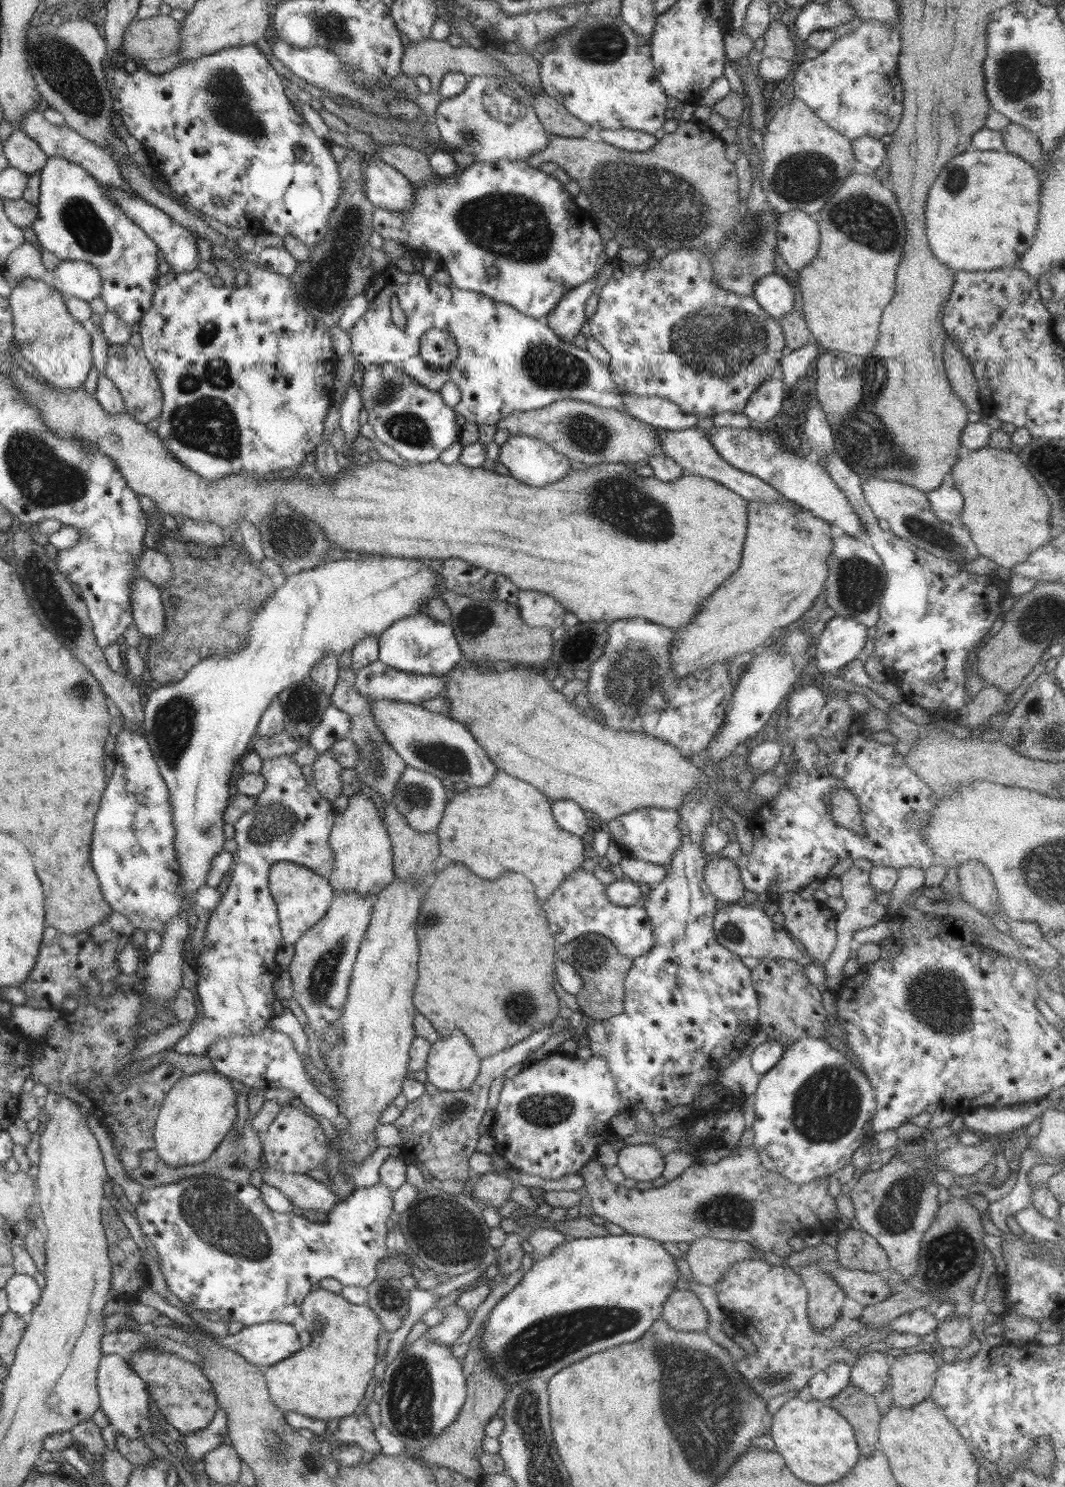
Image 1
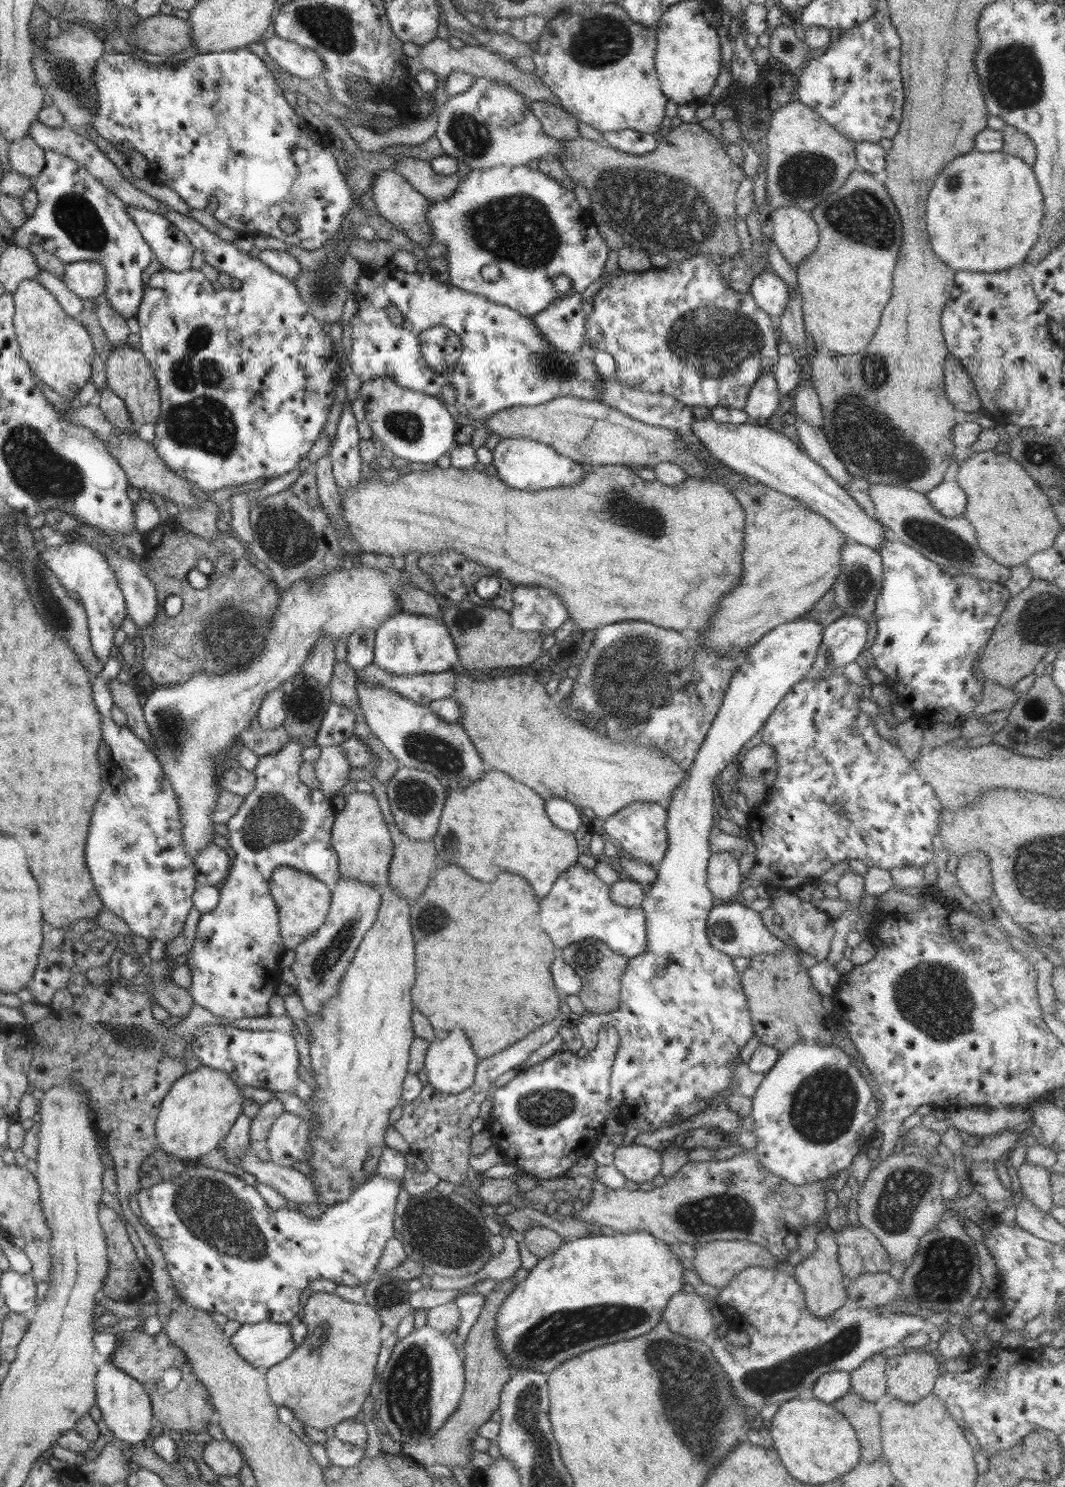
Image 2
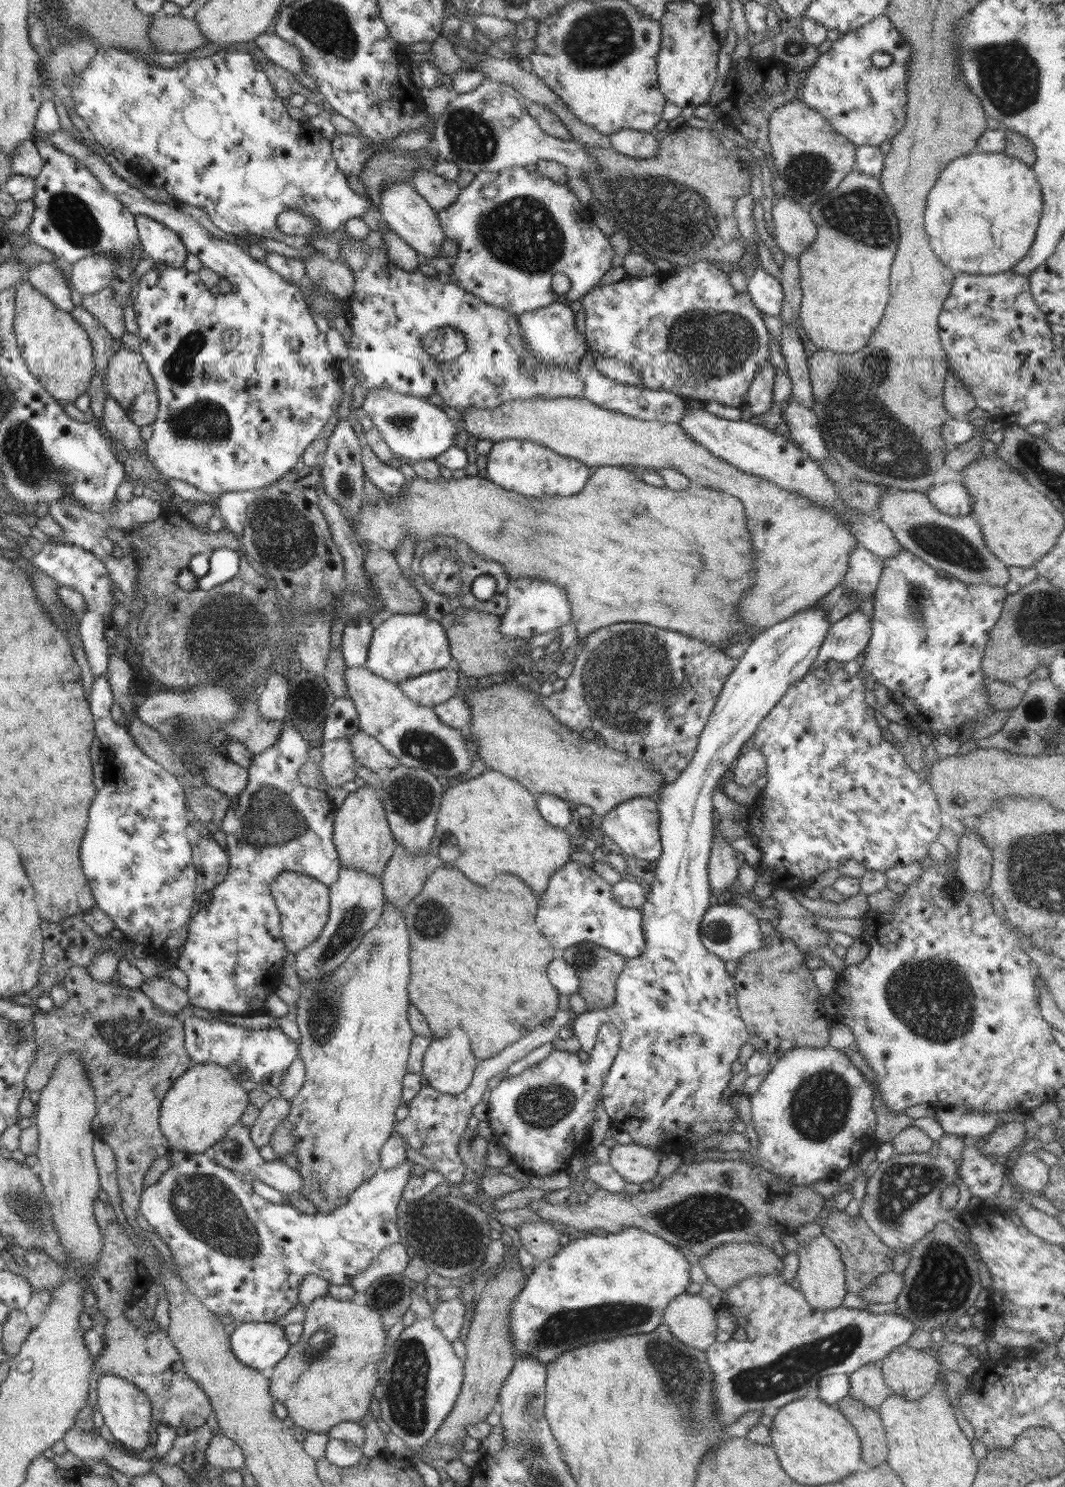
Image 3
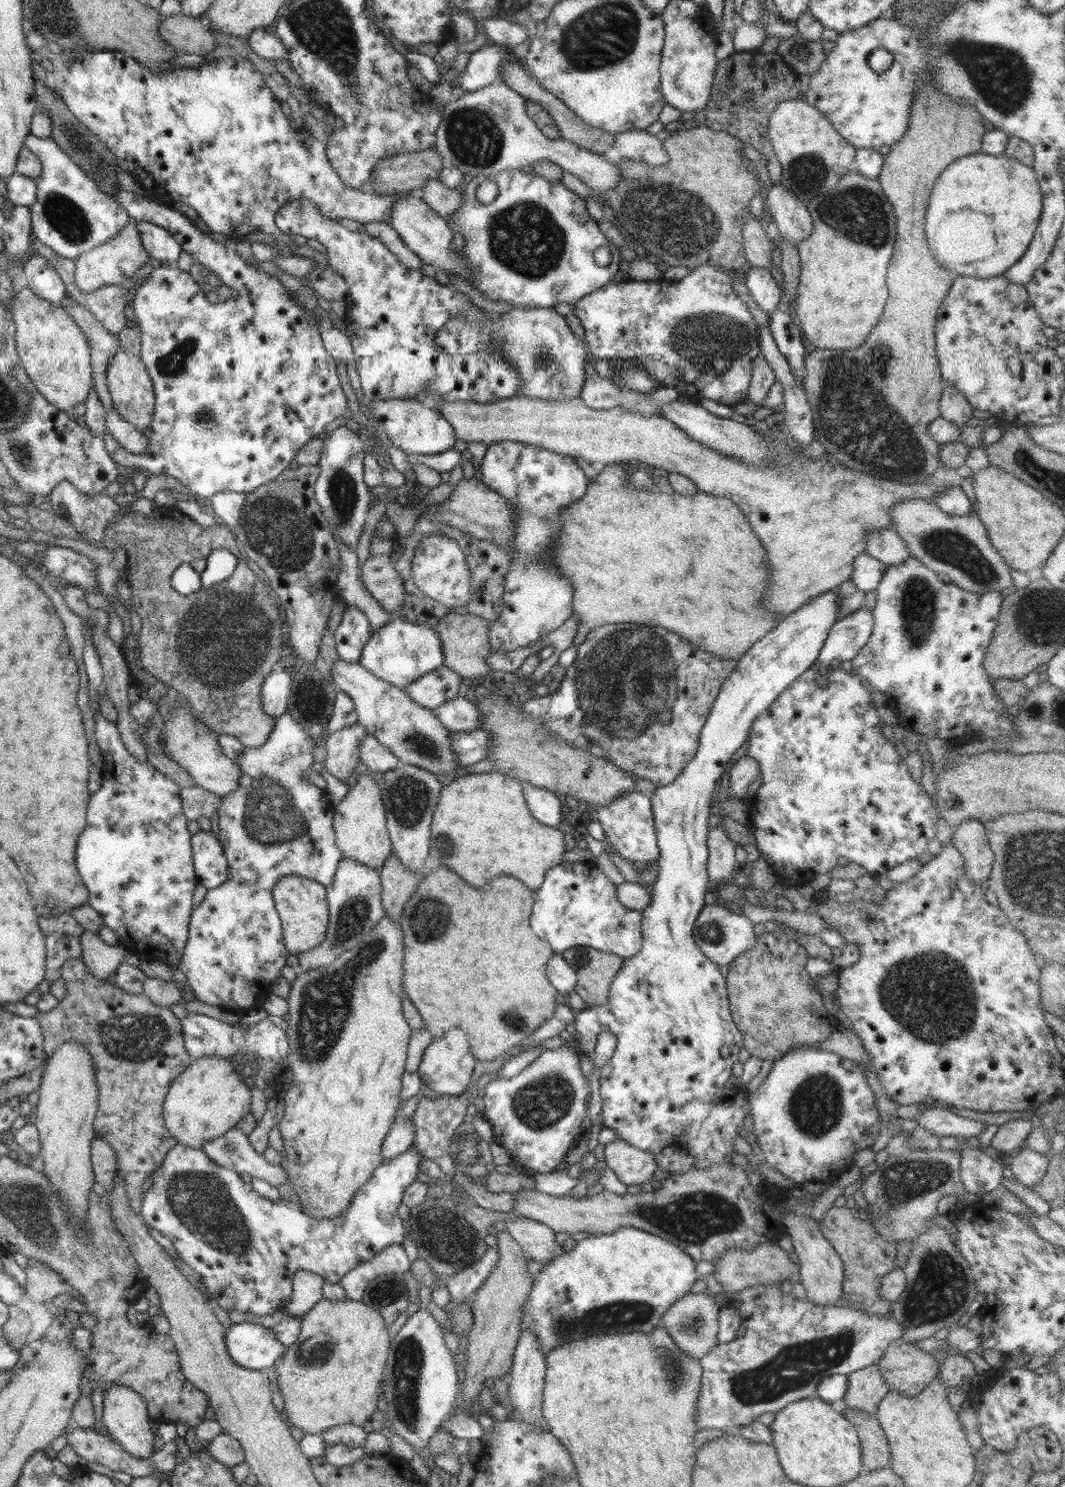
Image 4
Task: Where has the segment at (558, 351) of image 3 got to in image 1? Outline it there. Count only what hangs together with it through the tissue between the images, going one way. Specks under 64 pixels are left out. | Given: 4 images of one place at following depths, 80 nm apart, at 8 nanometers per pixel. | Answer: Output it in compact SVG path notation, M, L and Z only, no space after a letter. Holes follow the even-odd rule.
M597 274L588 282L566 292L562 300L556 304L556 308L547 314L547 325L560 338L574 341L575 336L587 322L584 306L596 288L596 277Z

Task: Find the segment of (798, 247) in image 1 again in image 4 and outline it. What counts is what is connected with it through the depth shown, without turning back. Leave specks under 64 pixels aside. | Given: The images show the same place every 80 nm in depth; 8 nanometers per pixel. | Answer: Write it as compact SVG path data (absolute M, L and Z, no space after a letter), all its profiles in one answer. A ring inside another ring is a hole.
M774 185L768 188L765 192L768 197L765 201L768 210L771 212L772 222L778 225L778 231L780 231L780 240L788 241L797 248L797 244L806 240L809 236L812 236L812 230L814 230L813 221L809 215L809 210L805 204L802 204L792 192L788 192L784 186Z

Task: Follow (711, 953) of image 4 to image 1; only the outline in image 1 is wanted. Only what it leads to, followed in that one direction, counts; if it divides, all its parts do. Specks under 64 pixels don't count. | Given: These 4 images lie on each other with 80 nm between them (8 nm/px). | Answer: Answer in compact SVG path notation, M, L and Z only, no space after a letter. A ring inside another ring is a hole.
M743 902L728 904L725 908L716 912L713 927L718 944L740 957L788 959L796 961L802 966L813 962L807 953L803 953L796 947L788 935L789 932L784 927L779 927L775 924L772 918L767 916L764 909L759 909Z

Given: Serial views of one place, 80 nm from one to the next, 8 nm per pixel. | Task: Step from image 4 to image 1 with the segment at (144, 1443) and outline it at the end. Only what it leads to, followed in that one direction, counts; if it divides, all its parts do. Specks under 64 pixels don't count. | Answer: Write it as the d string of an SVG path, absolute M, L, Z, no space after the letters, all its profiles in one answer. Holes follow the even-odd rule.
M114 1353L101 1356L97 1370L97 1391L100 1396L100 1410L119 1434L126 1438L142 1439L150 1433L150 1395L145 1382L133 1371L127 1359Z

